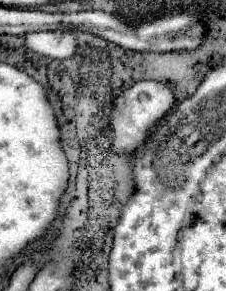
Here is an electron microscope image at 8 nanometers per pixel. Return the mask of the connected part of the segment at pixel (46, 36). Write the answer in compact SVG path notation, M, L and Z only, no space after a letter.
M39 31L25 35L27 47L51 59L69 59L77 53L77 37L71 31Z

